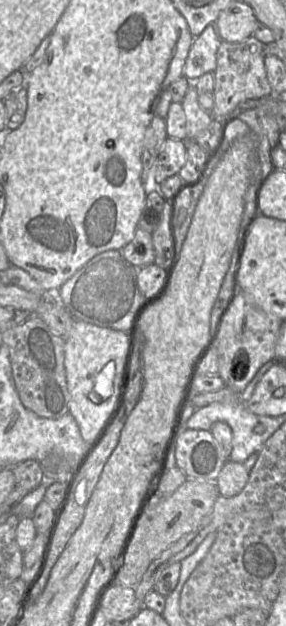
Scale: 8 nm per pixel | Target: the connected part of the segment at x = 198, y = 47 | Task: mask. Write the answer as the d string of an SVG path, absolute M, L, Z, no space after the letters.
M208 25L200 35L194 37L183 68L183 77L196 80L206 73L213 73L221 43L214 25Z

